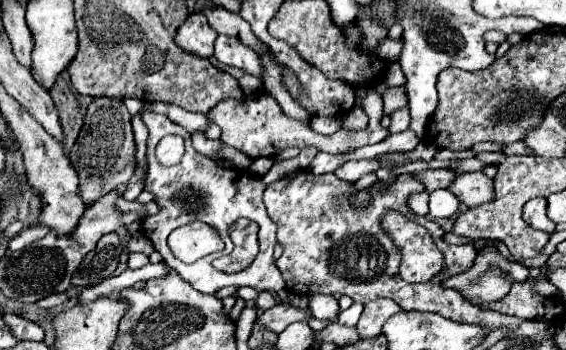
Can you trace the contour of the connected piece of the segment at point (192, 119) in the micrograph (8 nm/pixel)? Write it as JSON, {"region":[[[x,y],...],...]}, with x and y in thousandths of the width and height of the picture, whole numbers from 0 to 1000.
{"region":[[[267,297],[274,309],[274,320],[281,326],[292,326],[302,349],[323,360],[334,383],[345,383],[345,377],[366,377],[366,360],[369,360],[369,337],[362,337],[362,326],[345,326],[345,320],[330,320],[316,303],[306,303],[306,297]]]}

